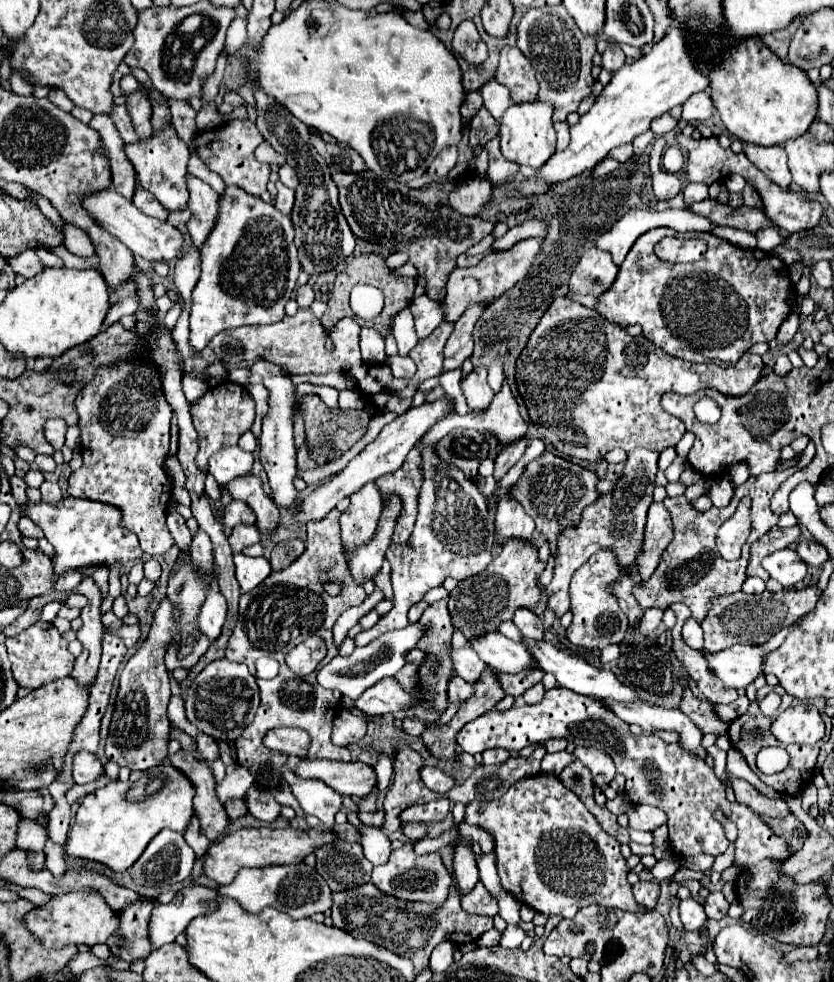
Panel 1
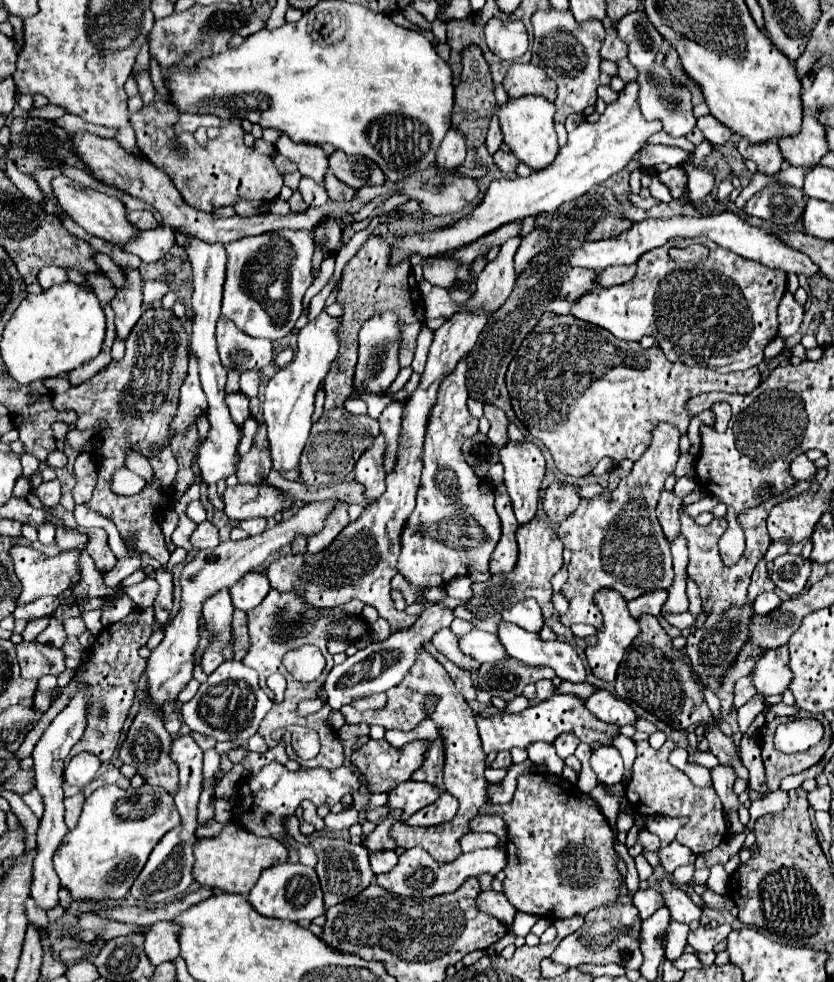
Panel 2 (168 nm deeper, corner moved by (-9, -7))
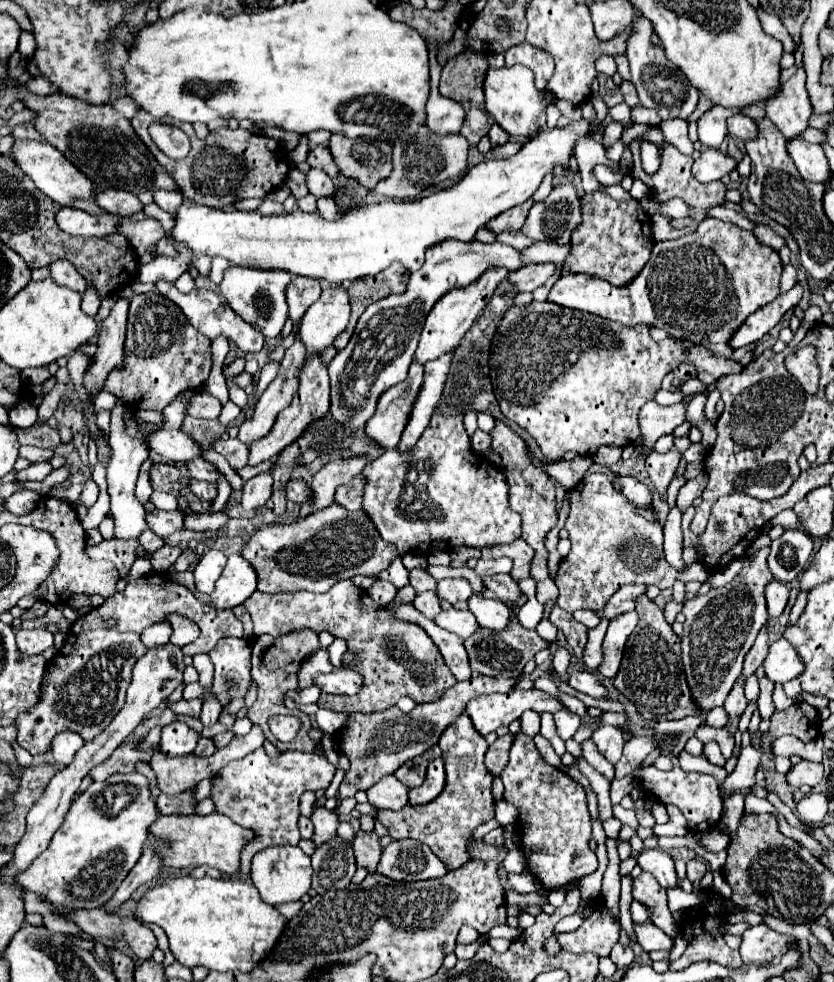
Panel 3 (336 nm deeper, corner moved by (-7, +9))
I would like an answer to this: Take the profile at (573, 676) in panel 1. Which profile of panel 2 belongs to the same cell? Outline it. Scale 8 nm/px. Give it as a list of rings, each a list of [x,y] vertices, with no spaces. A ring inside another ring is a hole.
[[[502,622],[500,630],[498,630],[498,638],[500,642],[504,644],[506,652],[524,662],[524,664],[530,664],[530,666],[538,666],[538,668],[552,668],[556,672],[556,676],[560,676],[562,680],[570,680],[570,682],[584,682],[586,680],[586,666],[582,662],[582,658],[574,652],[574,648],[564,642],[564,640],[542,640],[538,634],[532,634],[532,632],[526,632],[524,628],[518,628],[514,624],[508,624],[508,622]]]

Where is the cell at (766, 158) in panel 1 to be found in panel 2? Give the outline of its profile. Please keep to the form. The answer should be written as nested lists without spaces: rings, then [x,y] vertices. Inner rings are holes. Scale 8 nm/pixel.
[[[738,138],[738,150],[740,150],[742,158],[756,162],[758,172],[762,172],[766,176],[772,176],[772,174],[780,172],[782,166],[784,166],[784,158],[782,158],[782,152],[780,152],[776,142],[750,144],[744,138]]]

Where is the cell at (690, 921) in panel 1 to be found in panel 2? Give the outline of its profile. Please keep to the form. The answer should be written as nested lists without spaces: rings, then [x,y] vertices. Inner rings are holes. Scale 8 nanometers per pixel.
[[[662,880],[662,896],[664,896],[664,904],[670,910],[672,920],[676,922],[684,922],[684,924],[692,924],[692,922],[700,922],[702,918],[702,908],[696,906],[688,894],[682,888],[676,888],[670,880]]]

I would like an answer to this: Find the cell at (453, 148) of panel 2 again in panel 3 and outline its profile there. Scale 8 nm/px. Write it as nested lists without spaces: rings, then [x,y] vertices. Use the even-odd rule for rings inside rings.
[[[429,43],[430,62],[430,98],[426,104],[426,124],[432,132],[444,136],[444,134],[458,134],[464,122],[464,108],[456,104],[456,100],[448,100],[440,96],[439,82],[442,67],[437,61],[436,44]]]

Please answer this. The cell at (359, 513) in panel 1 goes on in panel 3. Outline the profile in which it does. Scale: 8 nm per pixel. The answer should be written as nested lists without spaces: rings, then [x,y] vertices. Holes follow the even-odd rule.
[[[412,364],[404,382],[388,388],[380,398],[374,416],[364,426],[364,434],[374,438],[378,444],[386,448],[396,448],[400,436],[404,432],[404,424],[408,424],[408,412],[412,410],[412,400],[416,400],[416,392],[420,392],[422,384],[422,366]]]

